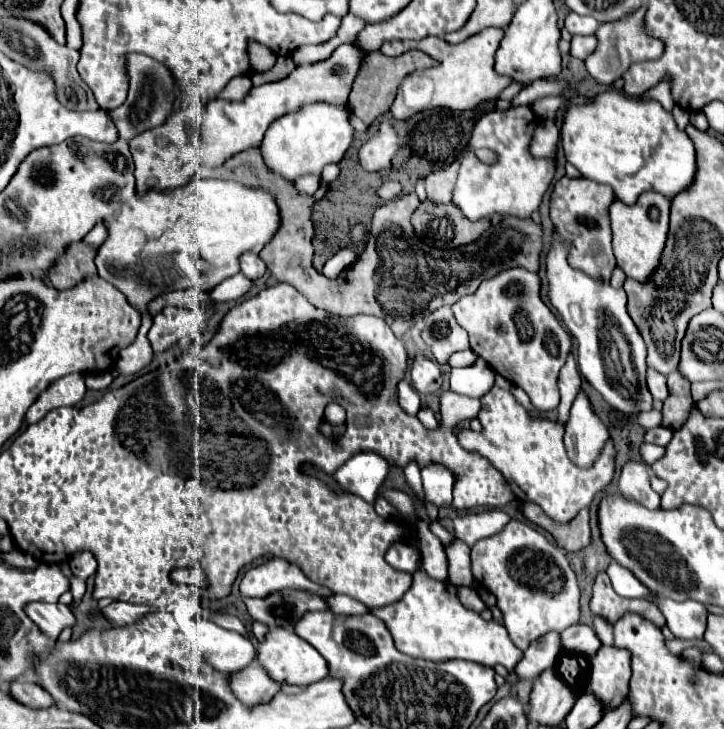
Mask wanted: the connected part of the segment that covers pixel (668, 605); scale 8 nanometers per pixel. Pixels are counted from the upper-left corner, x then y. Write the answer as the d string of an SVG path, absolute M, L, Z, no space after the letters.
M664 597L654 599L658 603L658 609L664 613L668 629L678 637L678 639L702 639L706 631L706 615L708 611L704 609L702 603L686 601L686 603L676 603L668 601Z

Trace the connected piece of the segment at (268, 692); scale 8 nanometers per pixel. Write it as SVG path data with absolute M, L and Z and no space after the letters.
M248 665L246 669L238 671L238 675L232 677L230 685L246 705L270 701L280 691L280 683L272 681L260 665Z

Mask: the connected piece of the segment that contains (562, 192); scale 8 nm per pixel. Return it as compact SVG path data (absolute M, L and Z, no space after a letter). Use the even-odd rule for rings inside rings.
M562 177L552 191L550 199L550 219L556 231L572 243L570 261L578 269L588 271L588 275L610 279L612 269L616 267L616 259L612 253L612 233L608 225L608 207L614 201L614 191L608 185L596 183L586 177L570 179Z

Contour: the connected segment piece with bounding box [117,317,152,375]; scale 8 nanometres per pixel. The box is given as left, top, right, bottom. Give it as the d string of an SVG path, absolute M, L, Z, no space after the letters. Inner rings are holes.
M144 317L135 341L122 349L117 359L117 370L120 375L135 374L152 361L152 347L148 341L148 329L152 319Z

